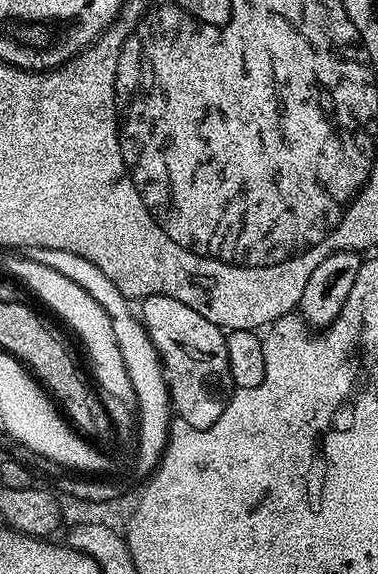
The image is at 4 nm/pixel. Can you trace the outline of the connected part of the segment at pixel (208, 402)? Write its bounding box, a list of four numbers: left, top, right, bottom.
[140,295,235,429]

